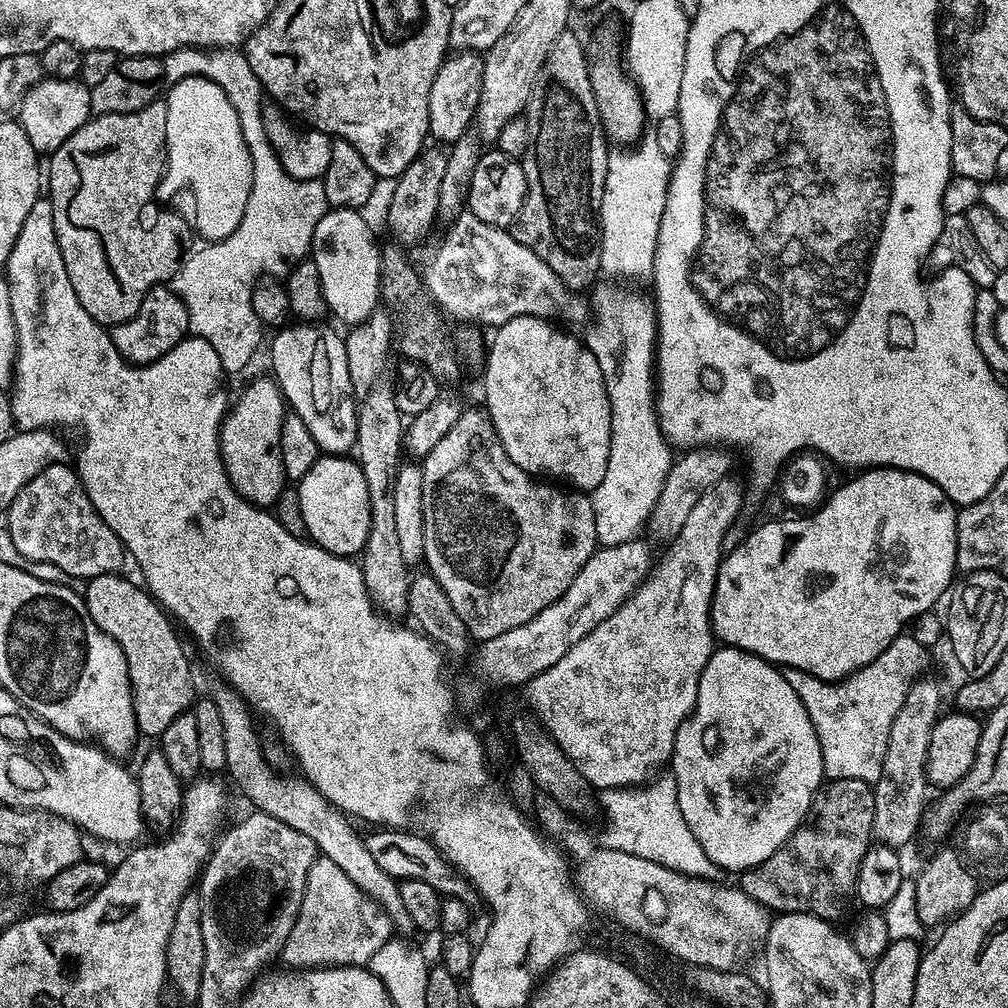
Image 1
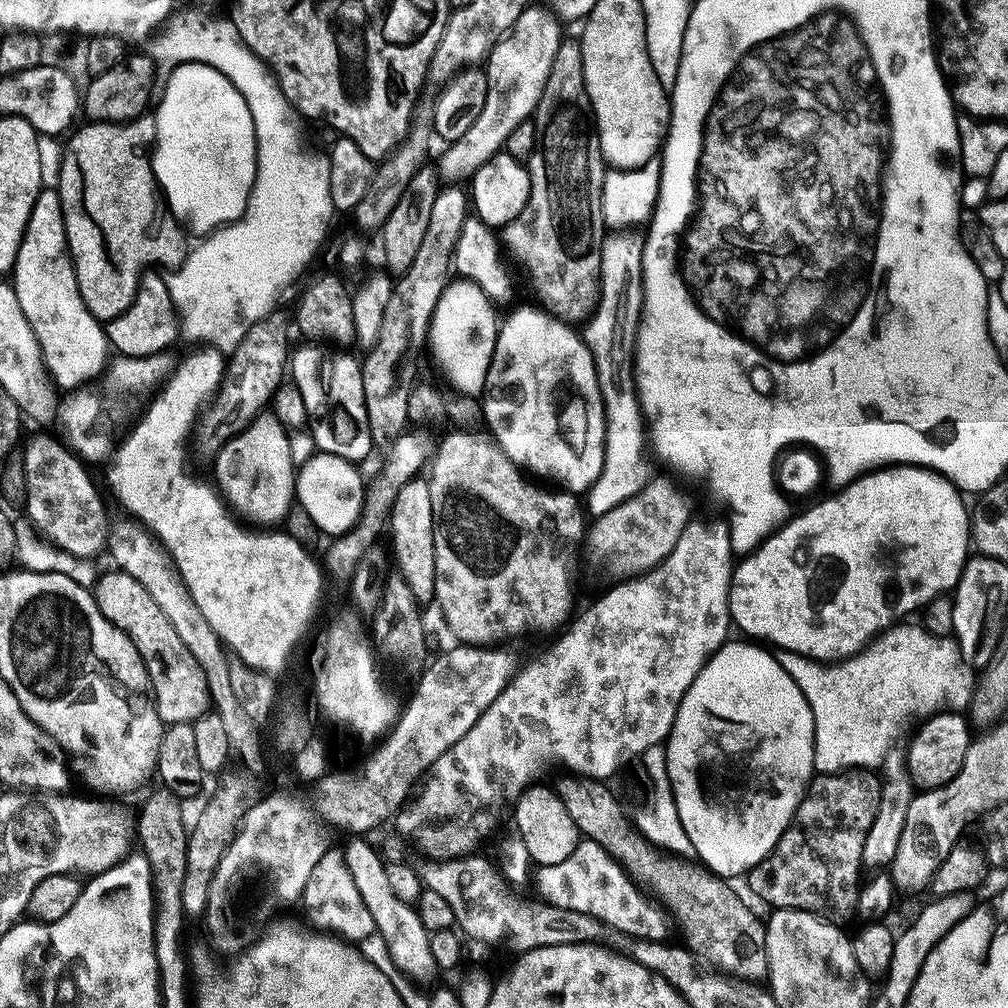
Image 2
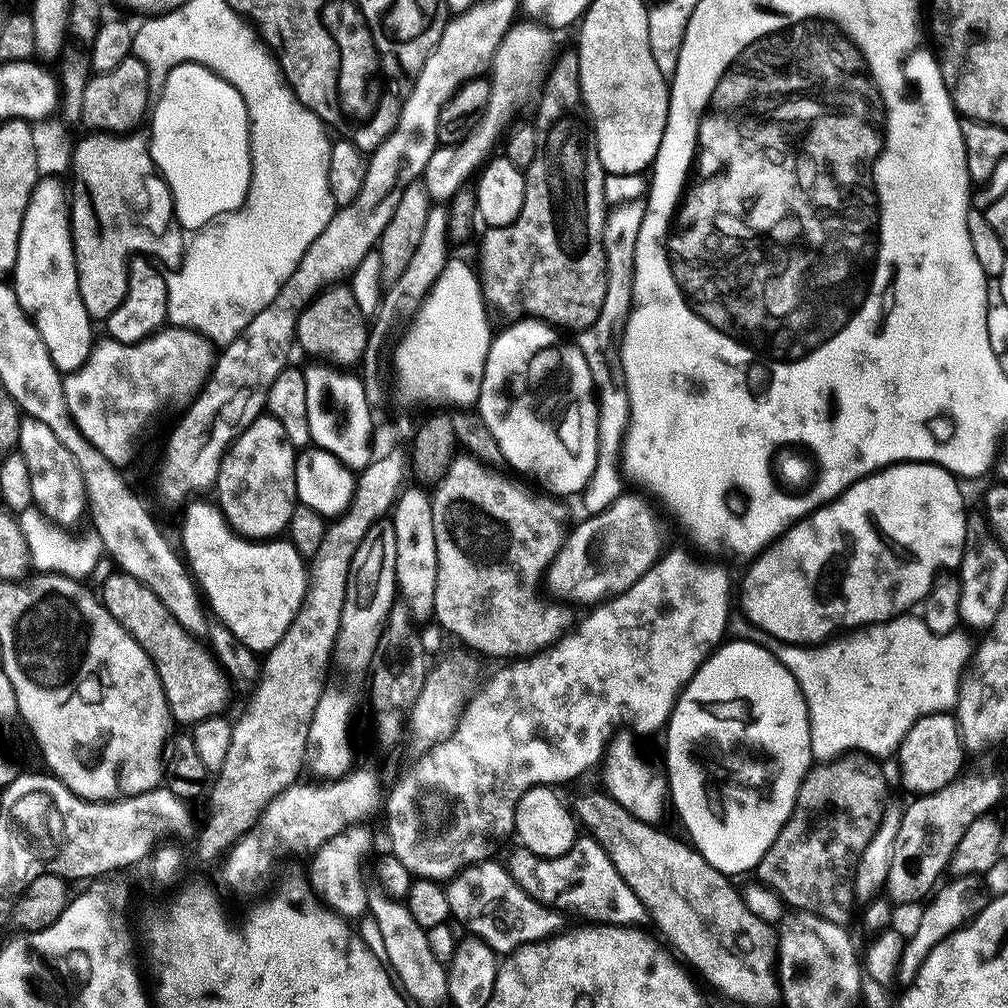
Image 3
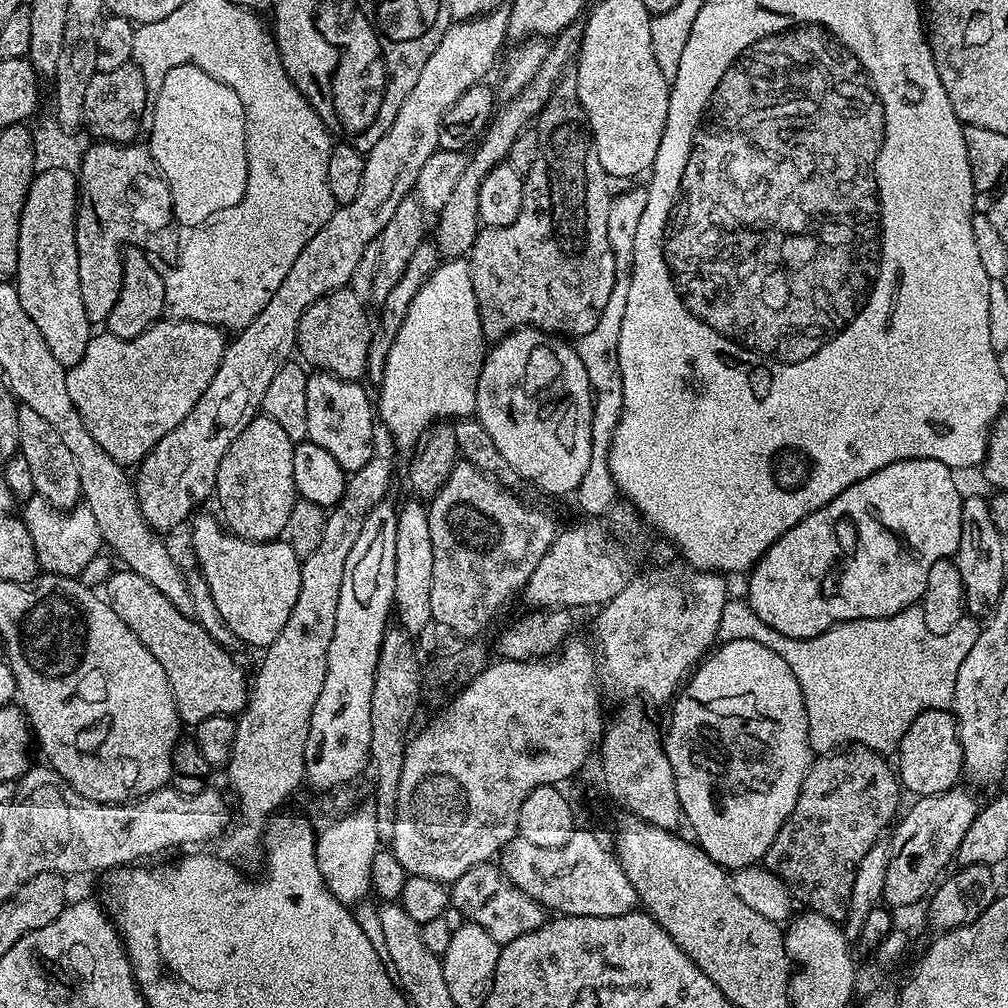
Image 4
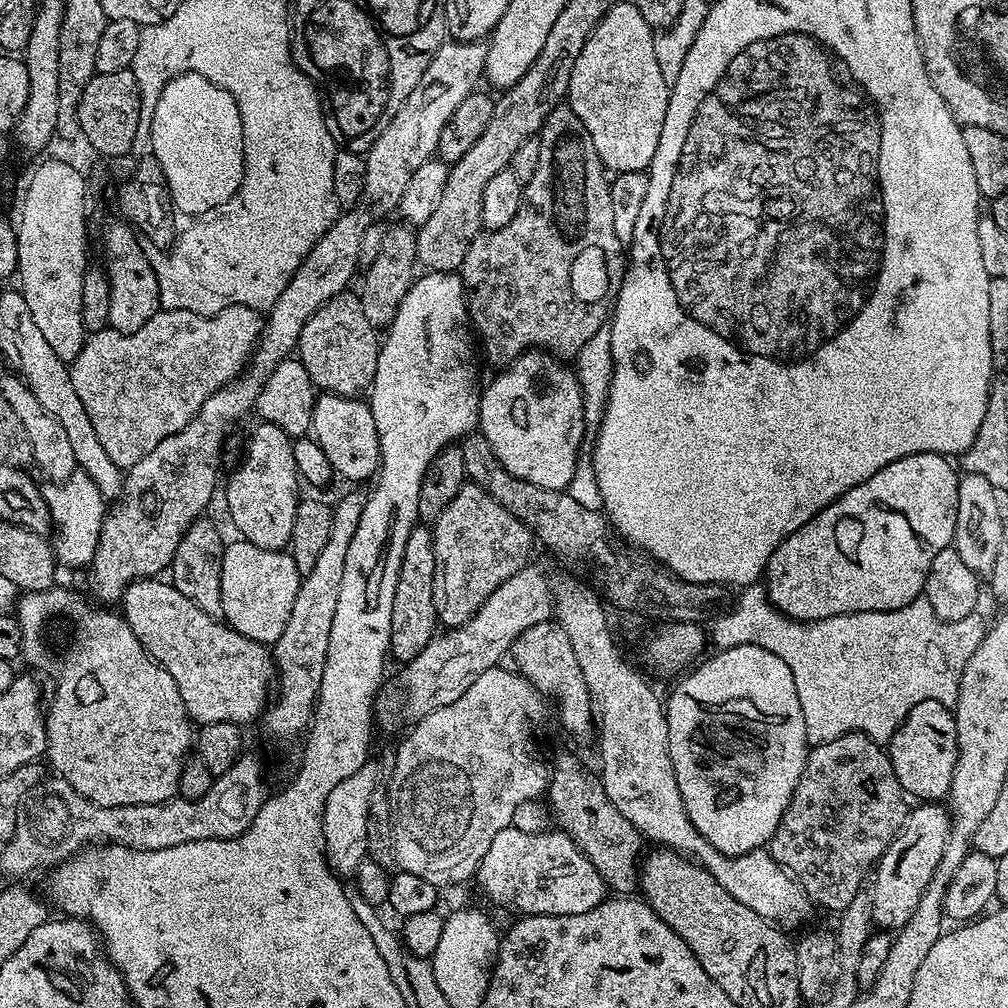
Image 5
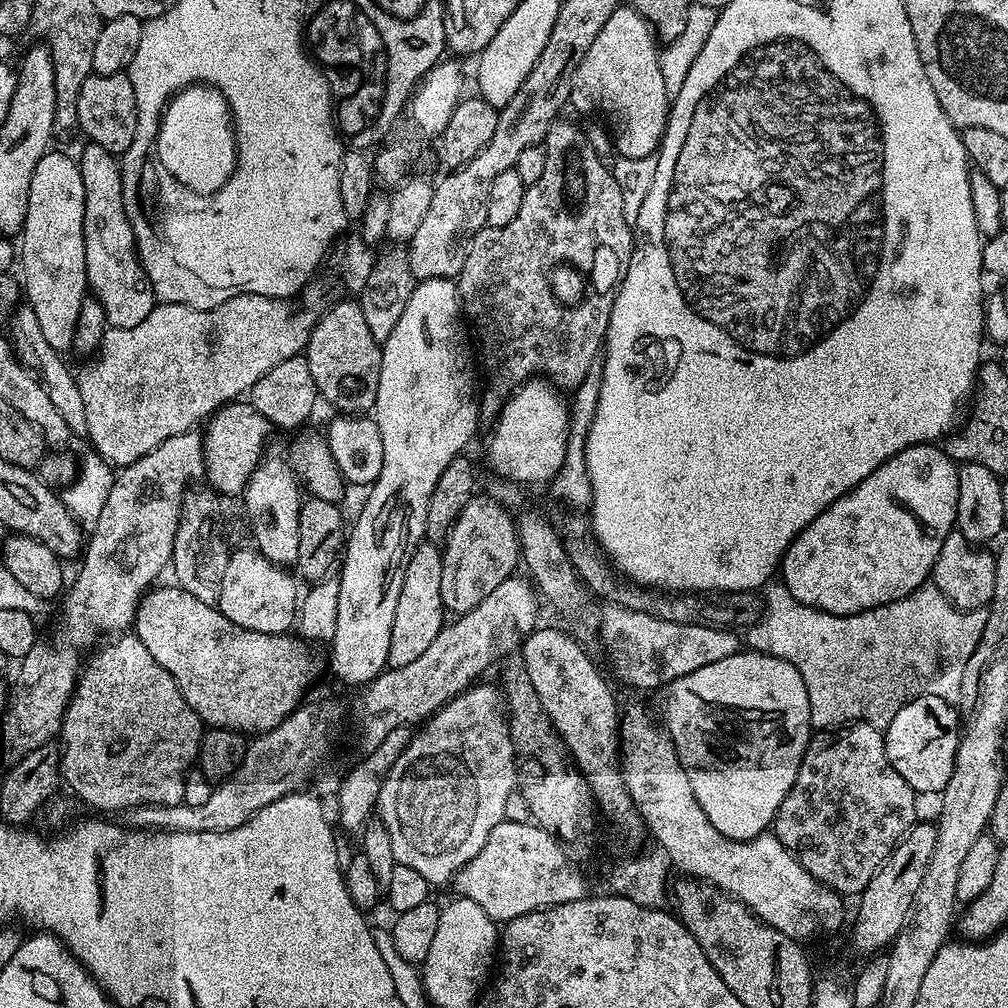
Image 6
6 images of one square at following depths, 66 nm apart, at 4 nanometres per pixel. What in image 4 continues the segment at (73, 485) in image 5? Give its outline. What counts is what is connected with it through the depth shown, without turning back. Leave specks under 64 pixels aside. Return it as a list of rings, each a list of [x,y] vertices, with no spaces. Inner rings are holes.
[[[33,493],[29,496],[22,519],[30,530],[41,567],[53,575],[69,578],[79,575],[78,572],[93,560],[104,544],[93,512],[86,506],[77,506],[61,514],[54,512],[52,505],[44,501],[40,495]]]

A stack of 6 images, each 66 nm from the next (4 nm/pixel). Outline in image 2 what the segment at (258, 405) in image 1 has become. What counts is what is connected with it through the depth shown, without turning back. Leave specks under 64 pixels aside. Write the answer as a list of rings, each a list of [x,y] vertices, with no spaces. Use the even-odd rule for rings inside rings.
[[[263,410],[235,436],[228,437],[219,445],[215,483],[223,499],[241,517],[246,516],[258,523],[255,525],[279,525],[284,515],[294,506],[298,468],[290,458],[288,433],[275,411]]]

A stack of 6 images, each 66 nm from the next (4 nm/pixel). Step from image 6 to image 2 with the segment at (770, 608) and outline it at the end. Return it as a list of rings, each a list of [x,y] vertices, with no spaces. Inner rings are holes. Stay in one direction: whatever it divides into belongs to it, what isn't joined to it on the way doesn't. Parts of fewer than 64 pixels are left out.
[[[901,622],[888,628],[868,647],[840,663],[809,660],[796,652],[780,650],[775,653],[782,670],[786,670],[786,674],[798,682],[798,690],[802,690],[806,702],[810,702],[810,710],[814,714],[814,762],[817,773],[879,769],[892,743],[900,736],[900,727],[911,718],[912,712],[920,712],[923,708],[939,709],[948,691],[955,686],[956,675],[962,669],[960,649],[955,639],[935,636],[919,623],[908,623],[912,622]]]

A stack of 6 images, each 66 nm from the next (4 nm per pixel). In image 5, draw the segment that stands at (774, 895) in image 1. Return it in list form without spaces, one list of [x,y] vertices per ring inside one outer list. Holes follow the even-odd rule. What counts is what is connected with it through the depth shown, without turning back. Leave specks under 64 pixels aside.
[[[847,732],[842,734],[842,738],[822,742],[809,751],[808,761],[802,770],[802,778],[798,778],[798,786],[794,786],[792,800],[786,806],[786,810],[778,822],[778,830],[770,841],[771,854],[799,882],[801,890],[808,895],[808,899],[812,901],[813,905],[820,907],[821,904],[822,907],[829,908],[833,914],[839,914],[846,910],[846,906],[850,906],[850,902],[854,902],[854,898],[865,887],[870,873],[884,857],[884,851],[892,845],[892,839],[899,834],[901,826],[910,815],[910,804],[907,802],[909,803],[906,799],[906,793],[898,782],[898,774],[894,774],[894,766],[887,751],[877,741],[871,740],[864,732]]]

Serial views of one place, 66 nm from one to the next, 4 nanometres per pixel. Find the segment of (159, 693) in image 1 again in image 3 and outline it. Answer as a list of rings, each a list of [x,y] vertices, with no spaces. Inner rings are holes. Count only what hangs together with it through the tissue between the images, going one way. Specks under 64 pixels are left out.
[[[116,570],[113,573],[98,588],[100,603],[152,659],[166,696],[171,719],[180,723],[177,725],[191,726],[211,716],[221,715],[225,711],[223,708],[228,698],[228,688],[220,676],[222,672],[217,663],[206,650],[205,653],[194,644],[196,642],[192,634],[185,631],[174,618],[174,614],[170,614],[170,610],[162,606],[162,602],[145,584],[125,572]]]

